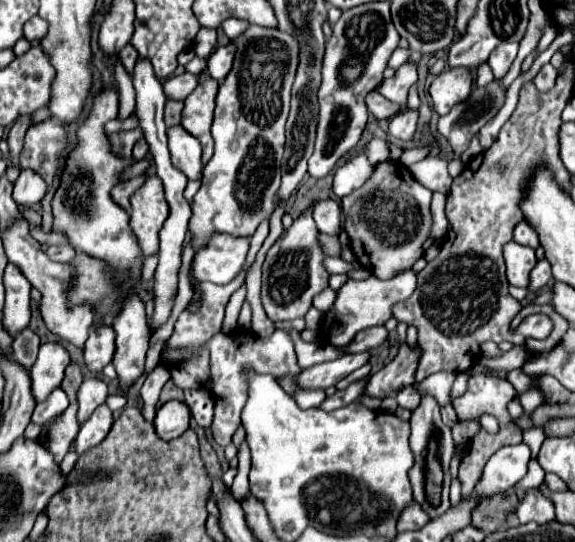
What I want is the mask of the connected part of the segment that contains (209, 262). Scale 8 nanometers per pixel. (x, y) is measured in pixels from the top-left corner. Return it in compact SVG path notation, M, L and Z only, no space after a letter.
M216 235L206 249L194 255L192 275L198 281L226 285L244 269L248 247L248 239Z

